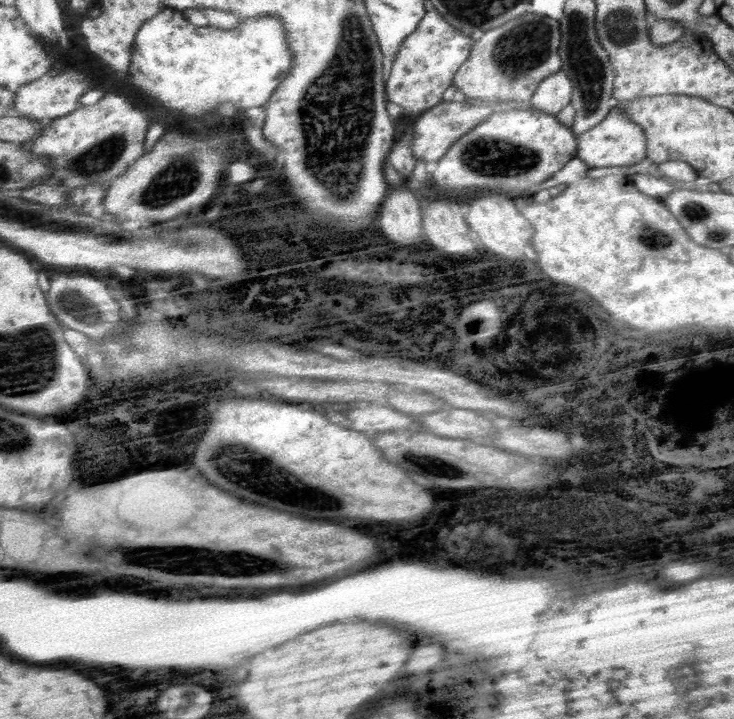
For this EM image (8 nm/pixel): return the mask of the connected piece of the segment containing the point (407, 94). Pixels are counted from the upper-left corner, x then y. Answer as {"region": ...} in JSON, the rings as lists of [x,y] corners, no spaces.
{"region":[[[425,11],[418,26],[401,42],[386,80],[388,101],[402,107],[402,117],[427,111],[443,101],[442,94],[453,84],[456,71],[468,60],[473,38],[452,28],[440,13]]]}

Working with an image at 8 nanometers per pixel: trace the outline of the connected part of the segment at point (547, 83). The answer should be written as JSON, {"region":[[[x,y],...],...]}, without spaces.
{"region":[[[562,70],[547,76],[538,85],[527,106],[536,111],[556,115],[571,102],[571,84],[569,82],[570,79]]]}

